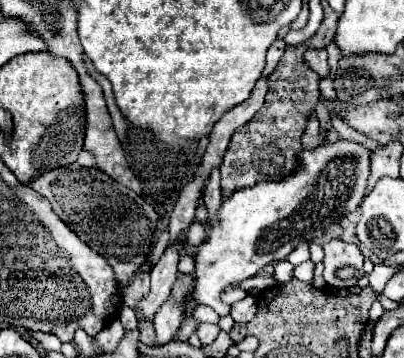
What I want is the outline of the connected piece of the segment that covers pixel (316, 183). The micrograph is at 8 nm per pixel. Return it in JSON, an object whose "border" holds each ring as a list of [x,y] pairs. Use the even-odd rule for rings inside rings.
{"border":[[[325,138],[315,150],[303,150],[301,154],[299,170],[285,180],[261,182],[253,188],[237,190],[223,202],[219,210],[219,224],[207,228],[205,242],[197,246],[193,254],[193,288],[185,296],[185,306],[191,306],[191,310],[185,312],[173,340],[187,342],[197,330],[193,308],[205,304],[219,316],[227,316],[231,306],[223,304],[219,298],[227,286],[239,284],[261,272],[265,266],[285,260],[295,246],[301,242],[313,242],[323,234],[325,226],[329,228],[331,224],[339,224],[343,210],[347,214],[361,204],[369,178],[371,152],[367,148],[343,138],[337,142],[329,142]]]}

